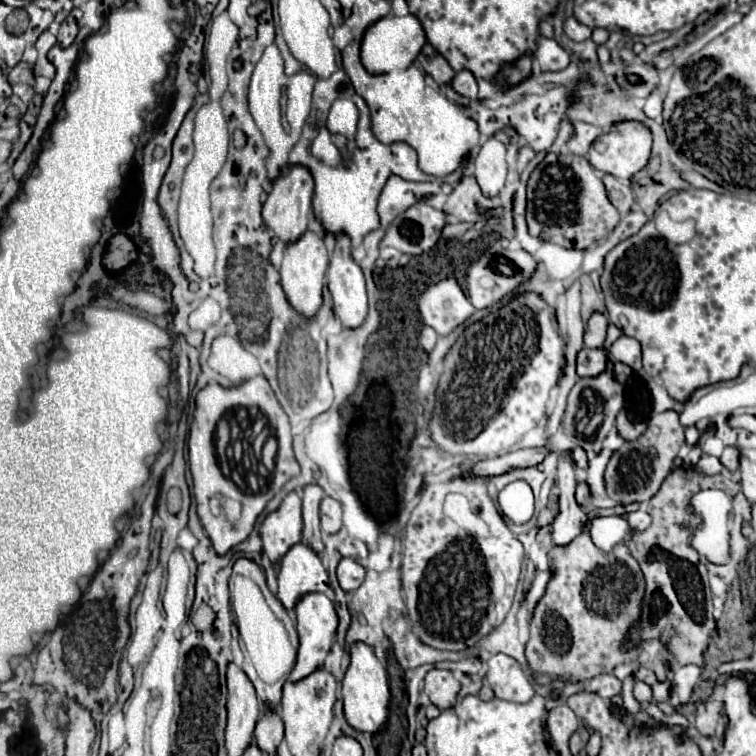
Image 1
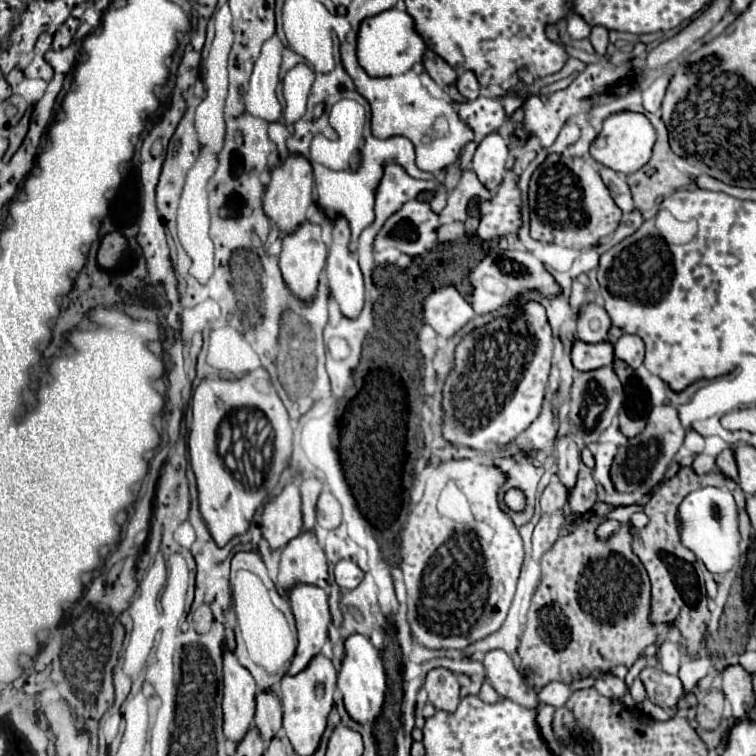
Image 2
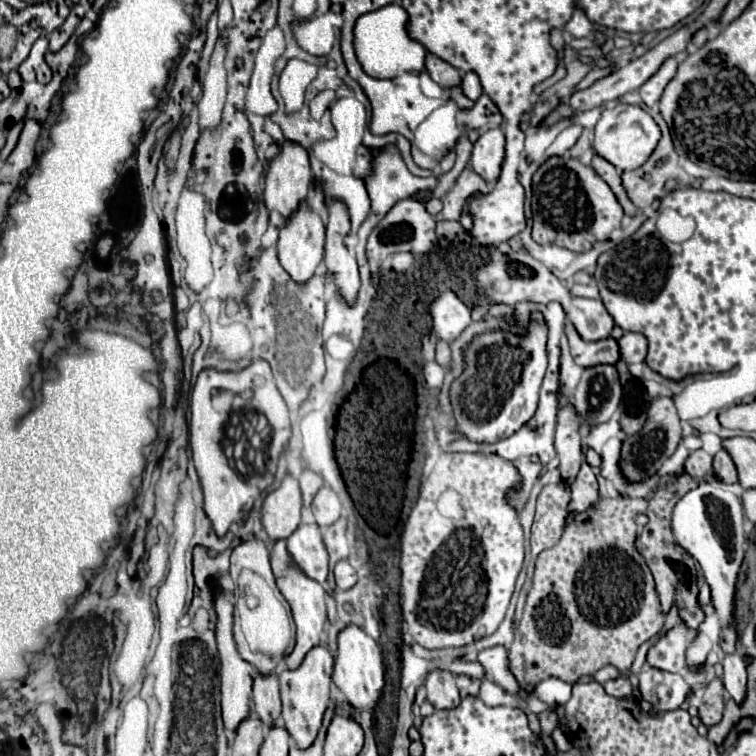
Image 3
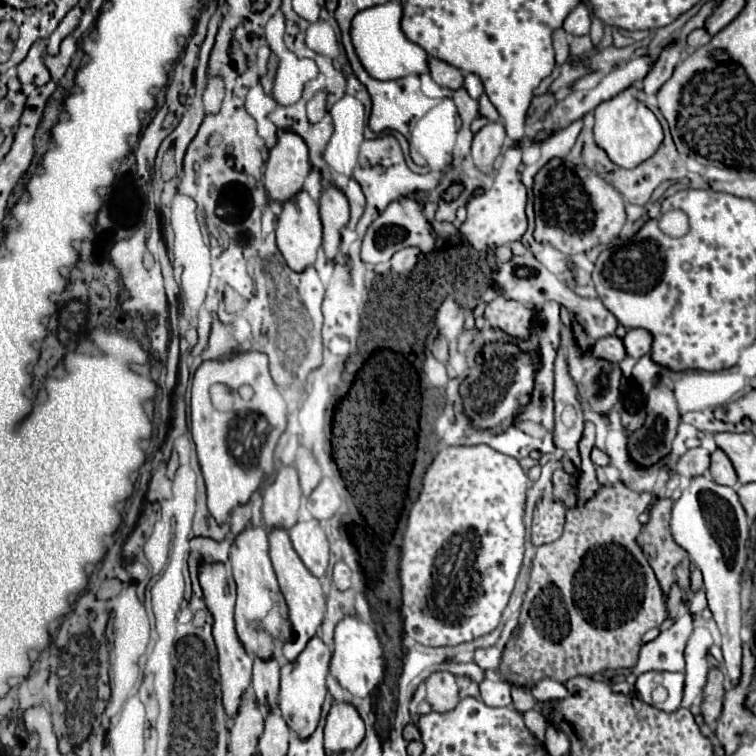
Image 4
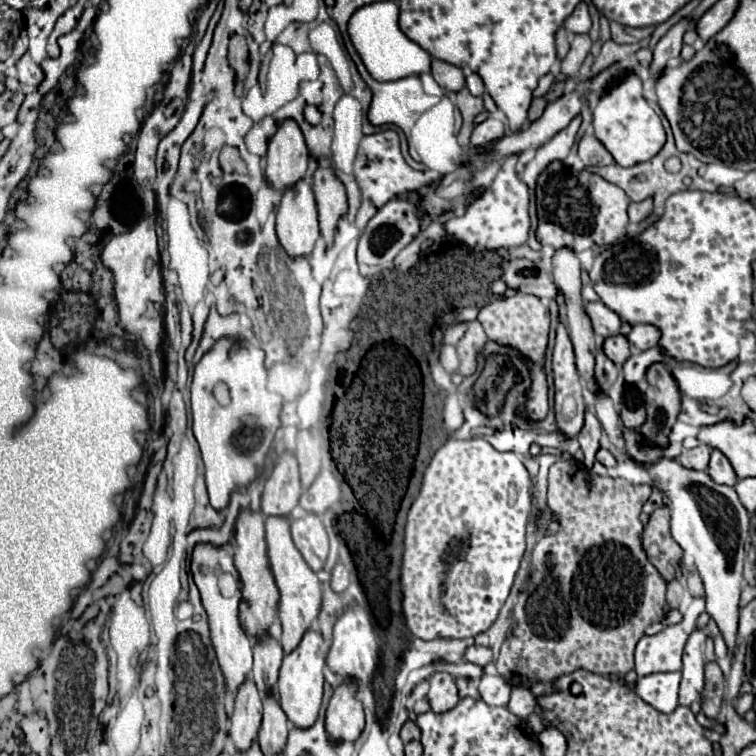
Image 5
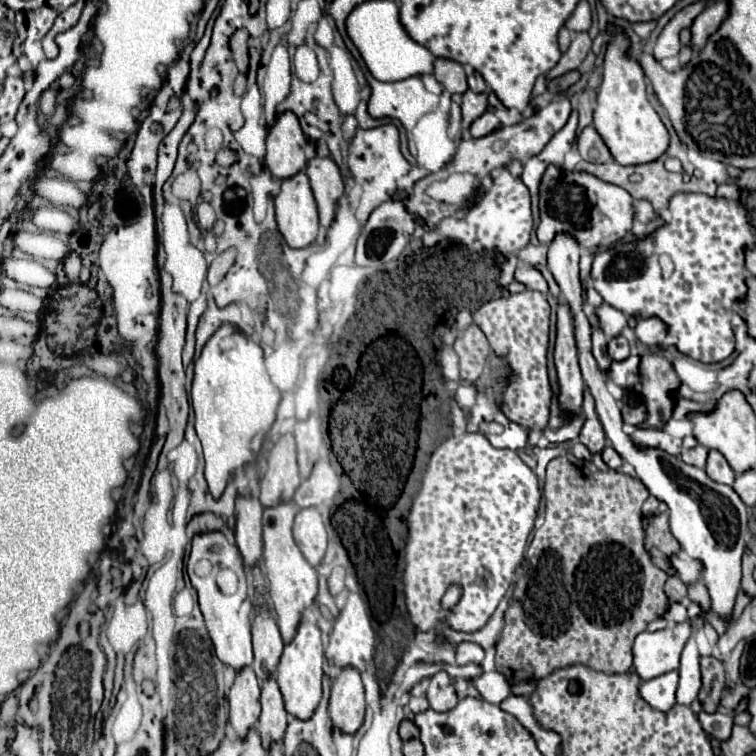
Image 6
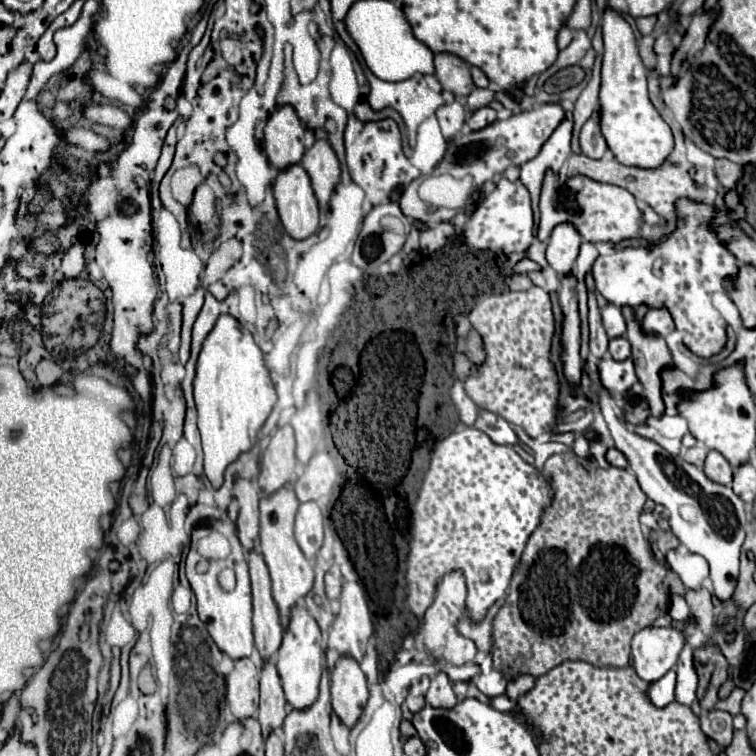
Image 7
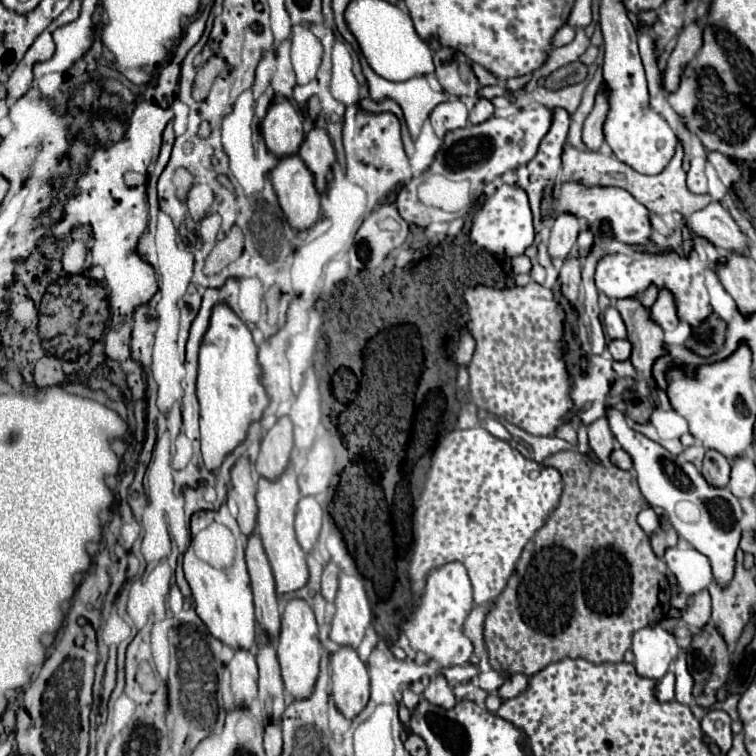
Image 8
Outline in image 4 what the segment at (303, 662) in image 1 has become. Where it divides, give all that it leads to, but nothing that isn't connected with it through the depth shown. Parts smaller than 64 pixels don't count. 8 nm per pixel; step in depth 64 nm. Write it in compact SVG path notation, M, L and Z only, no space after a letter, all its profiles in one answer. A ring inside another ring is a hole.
M272 530L268 534L268 540L270 540L270 560L274 566L280 590L284 594L284 600L288 604L288 614L290 614L292 628L294 628L292 642L286 642L282 648L286 662L292 662L292 660L296 660L296 656L300 656L300 652L306 648L308 640L312 640L312 636L316 636L318 628L322 626L322 620L326 614L326 596L324 596L320 580L308 572L308 568L302 564L302 560L294 552L286 530Z

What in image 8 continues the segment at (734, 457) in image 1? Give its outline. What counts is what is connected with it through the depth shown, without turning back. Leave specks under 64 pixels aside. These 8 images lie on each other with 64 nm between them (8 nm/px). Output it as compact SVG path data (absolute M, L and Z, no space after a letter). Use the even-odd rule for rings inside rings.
M708 450L702 466L704 478L718 488L724 488L730 480L730 462L716 450Z

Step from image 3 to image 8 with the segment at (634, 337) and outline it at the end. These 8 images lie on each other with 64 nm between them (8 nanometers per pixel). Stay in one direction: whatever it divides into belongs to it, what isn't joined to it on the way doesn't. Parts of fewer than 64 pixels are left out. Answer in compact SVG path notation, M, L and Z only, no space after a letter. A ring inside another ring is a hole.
M666 290L658 292L658 298L656 298L654 306L650 308L650 316L664 332L674 330L678 326L676 304L674 304L674 298L672 298L670 292L666 292Z

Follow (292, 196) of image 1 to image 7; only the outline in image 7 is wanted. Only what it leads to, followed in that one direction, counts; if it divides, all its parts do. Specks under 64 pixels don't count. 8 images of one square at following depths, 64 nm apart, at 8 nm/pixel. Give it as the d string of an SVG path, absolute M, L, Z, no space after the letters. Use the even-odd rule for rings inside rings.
M280 106L268 118L264 128L264 152L276 170L302 162L304 126L292 106Z

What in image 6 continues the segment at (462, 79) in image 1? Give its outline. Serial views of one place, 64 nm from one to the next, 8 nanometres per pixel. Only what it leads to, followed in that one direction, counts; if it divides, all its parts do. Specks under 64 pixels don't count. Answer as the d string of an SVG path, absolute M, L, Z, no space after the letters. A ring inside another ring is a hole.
M472 72L472 74L468 76L468 88L470 88L472 92L476 92L476 94L488 92L488 86L486 86L484 78L482 78L478 72Z

